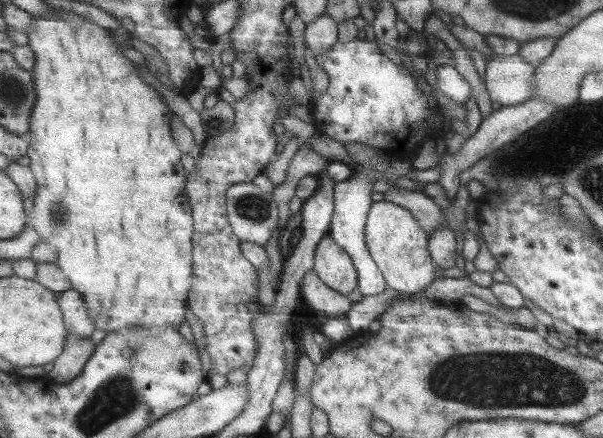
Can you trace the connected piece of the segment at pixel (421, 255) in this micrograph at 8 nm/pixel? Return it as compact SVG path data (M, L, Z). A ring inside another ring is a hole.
M386 201L373 202L366 213L363 232L370 257L387 288L414 295L434 281L435 264L426 250L427 235L404 207Z

